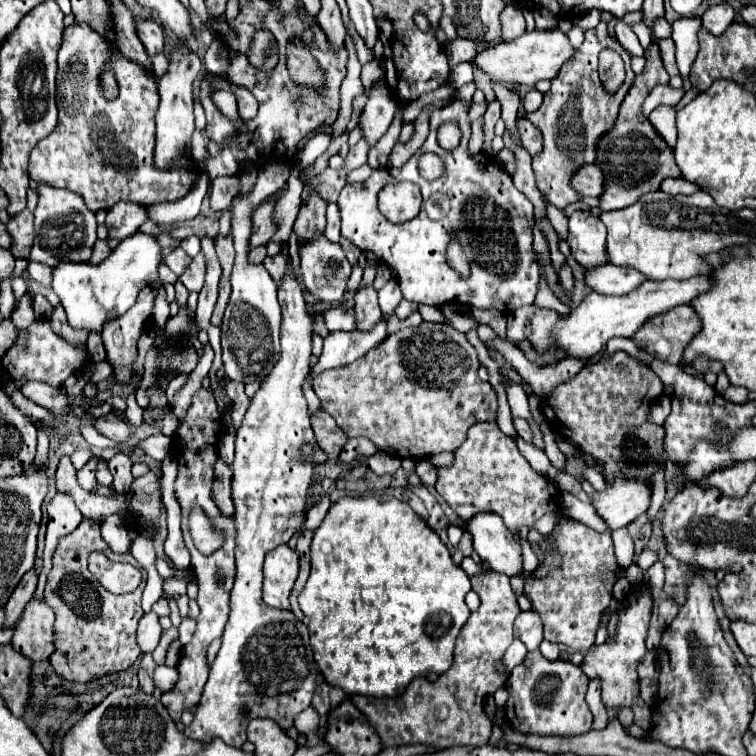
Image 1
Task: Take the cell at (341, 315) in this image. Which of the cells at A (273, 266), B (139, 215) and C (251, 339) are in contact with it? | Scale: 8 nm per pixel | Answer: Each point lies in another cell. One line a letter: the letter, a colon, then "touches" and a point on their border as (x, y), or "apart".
A: apart
B: apart
C: apart

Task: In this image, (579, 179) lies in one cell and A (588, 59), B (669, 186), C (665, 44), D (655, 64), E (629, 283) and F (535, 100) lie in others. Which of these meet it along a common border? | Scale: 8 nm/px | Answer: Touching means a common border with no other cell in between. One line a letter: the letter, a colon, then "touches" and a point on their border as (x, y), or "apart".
A: touches (572, 174)
B: apart
C: apart
D: touches (603, 177)
E: apart
F: apart

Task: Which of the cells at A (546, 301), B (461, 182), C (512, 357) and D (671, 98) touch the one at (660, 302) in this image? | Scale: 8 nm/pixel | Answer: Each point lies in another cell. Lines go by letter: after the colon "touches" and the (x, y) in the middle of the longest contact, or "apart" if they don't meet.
A: touches (552, 310)
B: touches (519, 307)
C: touches (577, 357)
D: apart

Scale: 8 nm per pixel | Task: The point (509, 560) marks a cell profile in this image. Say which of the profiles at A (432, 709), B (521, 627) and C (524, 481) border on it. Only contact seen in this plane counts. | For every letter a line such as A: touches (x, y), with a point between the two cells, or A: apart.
A: touches (498, 571)
B: apart
C: touches (494, 513)

